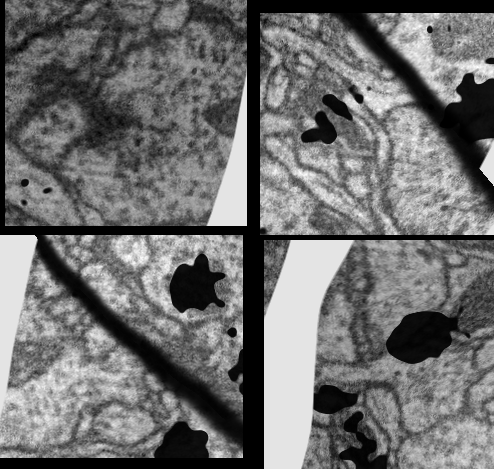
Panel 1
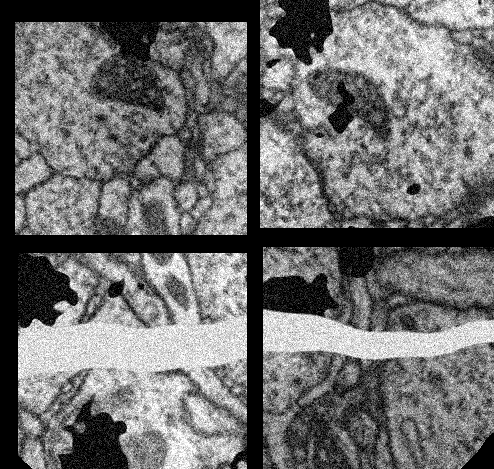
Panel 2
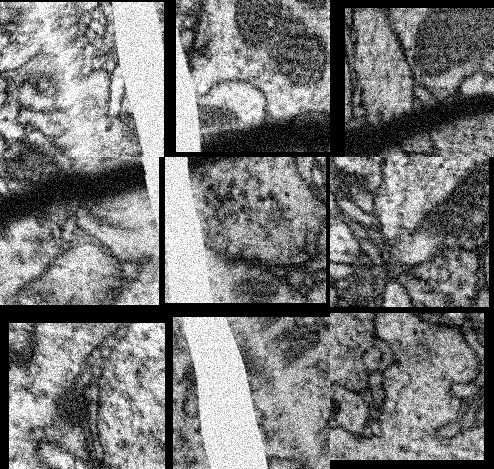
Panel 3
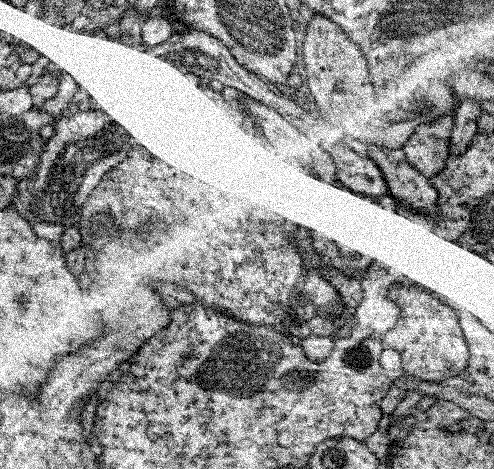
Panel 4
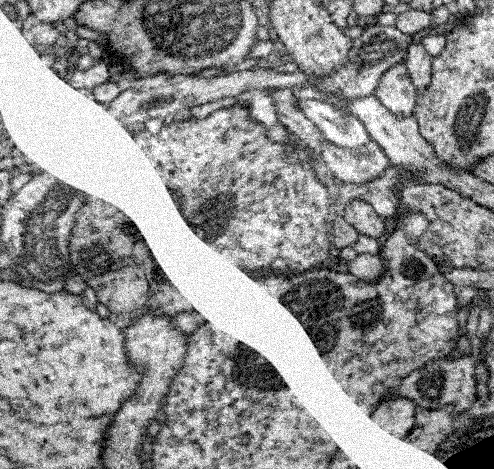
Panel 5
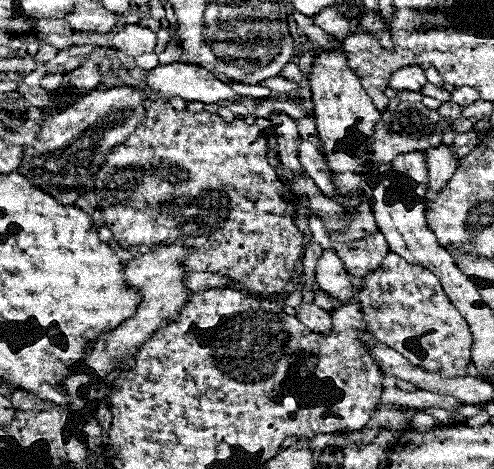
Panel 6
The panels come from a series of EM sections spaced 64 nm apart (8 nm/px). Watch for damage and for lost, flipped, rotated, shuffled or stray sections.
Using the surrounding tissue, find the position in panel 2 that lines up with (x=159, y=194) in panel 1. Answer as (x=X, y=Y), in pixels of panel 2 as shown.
(x=460, y=85)

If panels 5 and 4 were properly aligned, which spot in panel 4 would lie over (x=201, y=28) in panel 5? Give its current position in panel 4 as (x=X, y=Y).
(x=250, y=25)

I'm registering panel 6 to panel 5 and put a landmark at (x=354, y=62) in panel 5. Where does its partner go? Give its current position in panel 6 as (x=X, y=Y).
(x=374, y=131)

